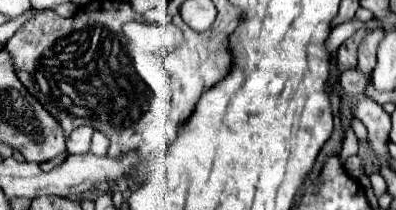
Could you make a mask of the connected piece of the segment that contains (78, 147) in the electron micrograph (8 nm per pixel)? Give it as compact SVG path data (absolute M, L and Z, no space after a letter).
M77 127L71 131L69 139L67 139L67 151L69 153L87 153L89 145L91 145L91 135L93 135L93 127Z

